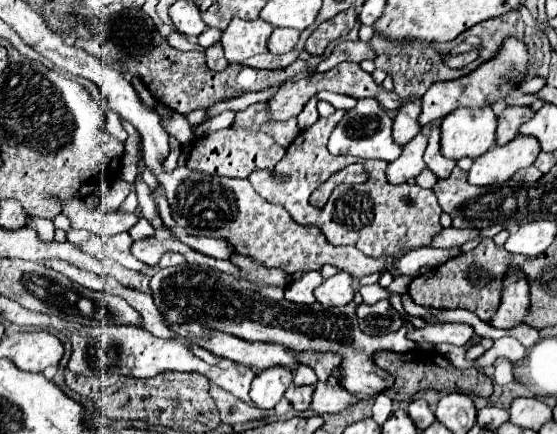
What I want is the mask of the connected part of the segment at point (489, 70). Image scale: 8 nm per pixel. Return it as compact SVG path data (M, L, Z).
M506 37L502 41L502 47L498 49L498 53L492 59L484 61L472 73L468 73L460 79L432 83L420 99L422 113L420 113L418 121L420 121L420 125L428 125L432 121L446 117L448 113L452 113L458 107L490 107L498 99L506 99L510 95L510 91L516 89L524 81L526 73L528 73L528 45L524 41L520 41L518 37Z

